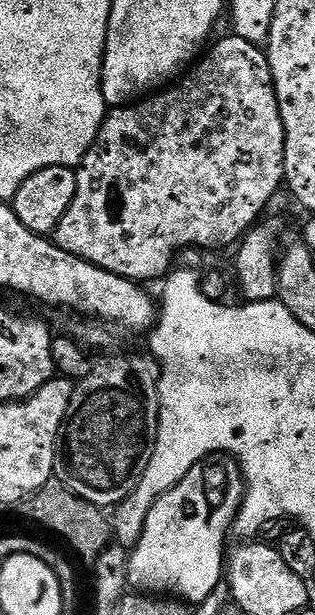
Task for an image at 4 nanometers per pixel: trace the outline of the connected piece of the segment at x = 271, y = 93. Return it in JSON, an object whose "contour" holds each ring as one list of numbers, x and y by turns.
{"contour":[[235,36,227,37,222,39,212,51,211,49,207,51,208,58,201,57,195,63,191,73,176,84,181,86,173,85,135,104,113,109,105,117,100,125,100,137,88,149,88,154,76,170,74,204,70,204,66,216,62,216,58,224,54,235,56,245,76,258,86,260,95,266,114,268,118,276,128,278,132,282,149,284,148,282,154,281,155,278,163,279,173,269,172,261,175,260,179,250,184,250,187,246,209,246,210,249,216,250,219,246,230,245,231,242,239,243,244,235,261,221,263,214,260,213,267,208,268,201,275,196,279,186,281,189,284,182,284,125,278,108,276,86,272,82,272,70,268,67,267,53,253,42]]}

